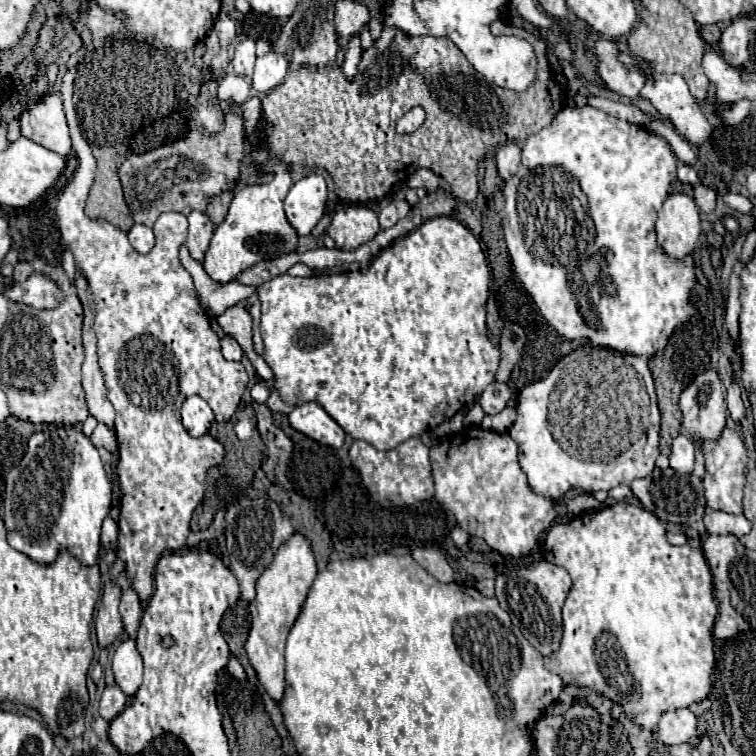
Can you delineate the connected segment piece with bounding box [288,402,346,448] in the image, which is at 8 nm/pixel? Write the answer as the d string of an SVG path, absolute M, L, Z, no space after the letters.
M316 402L296 406L288 414L288 418L290 418L292 428L296 428L298 432L306 434L308 438L312 438L312 440L316 440L320 444L340 448L344 444L344 440L346 440L346 432Z

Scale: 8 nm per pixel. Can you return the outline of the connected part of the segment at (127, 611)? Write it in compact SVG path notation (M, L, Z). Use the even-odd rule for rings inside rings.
M132 586L122 592L120 616L122 616L122 622L124 622L124 628L126 628L128 636L136 638L136 632L138 632L138 626L140 626L140 618L142 618L142 604L140 604L138 592Z

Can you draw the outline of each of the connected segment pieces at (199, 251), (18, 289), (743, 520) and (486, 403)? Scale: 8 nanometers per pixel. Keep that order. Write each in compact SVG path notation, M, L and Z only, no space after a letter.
M192 212L188 216L188 222L190 222L190 228L188 228L186 246L190 250L190 256L194 260L202 262L204 260L204 254L208 250L208 244L210 244L212 232L214 232L214 226L212 226L210 218L204 212Z
M34 274L26 282L10 286L10 290L6 290L6 296L34 308L54 308L62 298L58 284L42 274Z
M708 510L704 524L710 534L734 534L738 538L748 534L752 528L750 520L744 514L728 514L722 510Z
M492 382L480 396L480 404L484 408L484 414L498 414L502 412L512 398L512 390L508 384L502 382Z

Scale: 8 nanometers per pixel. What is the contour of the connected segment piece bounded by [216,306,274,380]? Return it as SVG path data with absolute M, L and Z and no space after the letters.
M230 306L230 310L226 310L222 316L216 318L218 324L222 326L224 334L226 336L232 336L244 350L244 354L250 358L252 366L254 368L262 368L264 364L264 370L256 370L256 374L262 378L262 380L272 380L274 374L270 370L270 366L266 364L266 360L256 354L254 350L254 342L252 342L252 316L248 312L248 308L244 306Z

